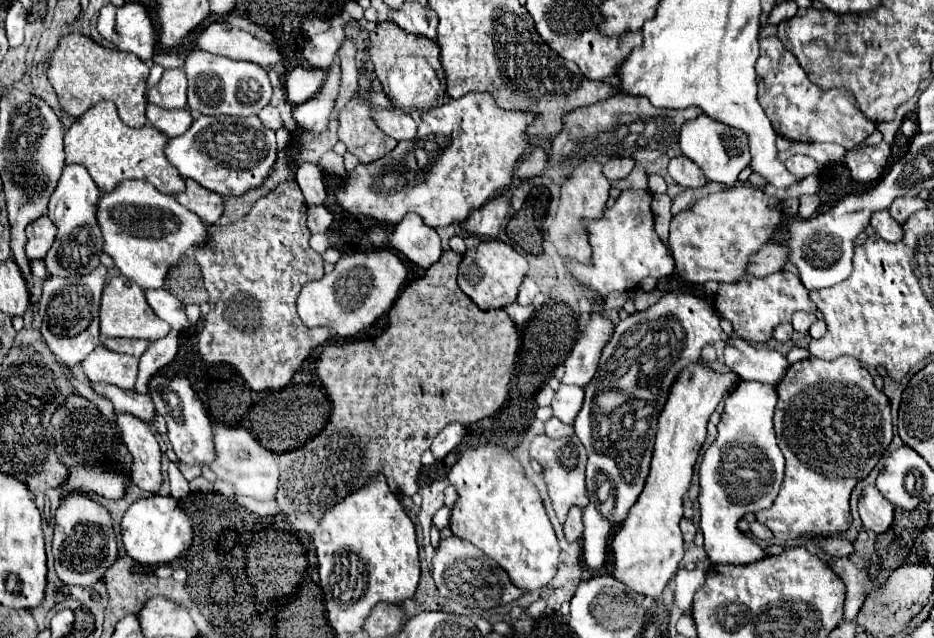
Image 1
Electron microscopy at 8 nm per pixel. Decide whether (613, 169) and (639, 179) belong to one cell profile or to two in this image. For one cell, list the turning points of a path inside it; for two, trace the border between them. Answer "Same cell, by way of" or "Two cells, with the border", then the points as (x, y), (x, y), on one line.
Two cells, with the border (611, 183), (621, 180), (622, 178), (626, 178), (626, 176), (629, 176), (630, 172), (634, 169), (635, 163)

